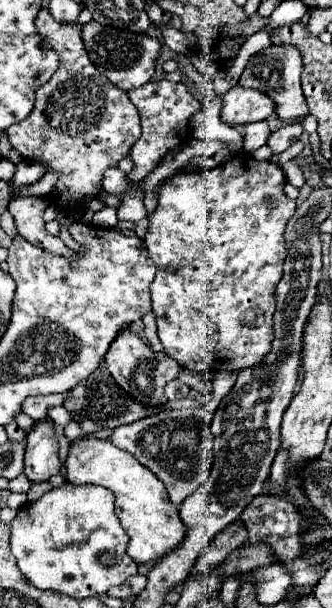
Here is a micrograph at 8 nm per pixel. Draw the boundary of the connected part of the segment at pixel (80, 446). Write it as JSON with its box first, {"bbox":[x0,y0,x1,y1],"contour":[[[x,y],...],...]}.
{"bbox":[63,436,185,564],"contour":[[[95,436],[75,440],[69,448],[63,474],[71,484],[97,484],[115,494],[115,514],[129,536],[127,554],[137,564],[157,562],[183,542],[185,526],[179,520],[177,506],[173,506],[167,498],[167,490],[161,480],[149,468],[129,456],[129,452],[113,446],[109,440],[99,440]]]}

